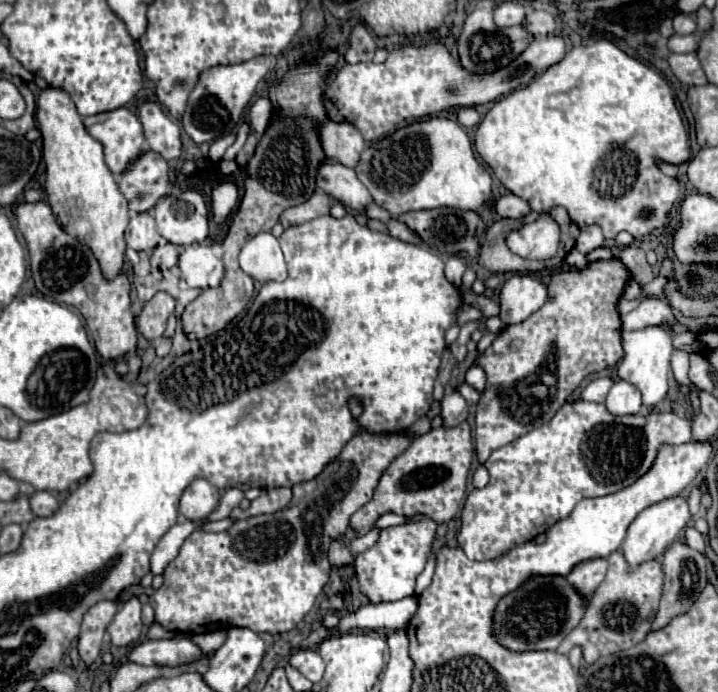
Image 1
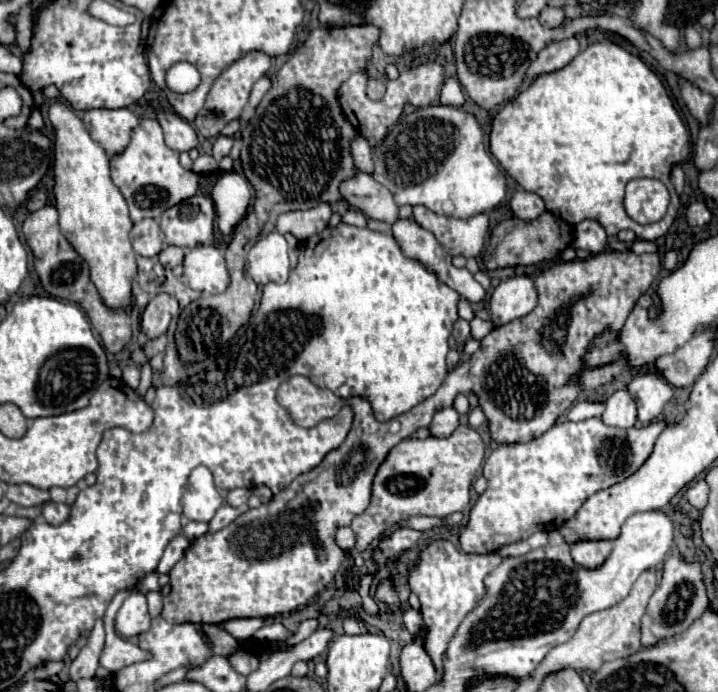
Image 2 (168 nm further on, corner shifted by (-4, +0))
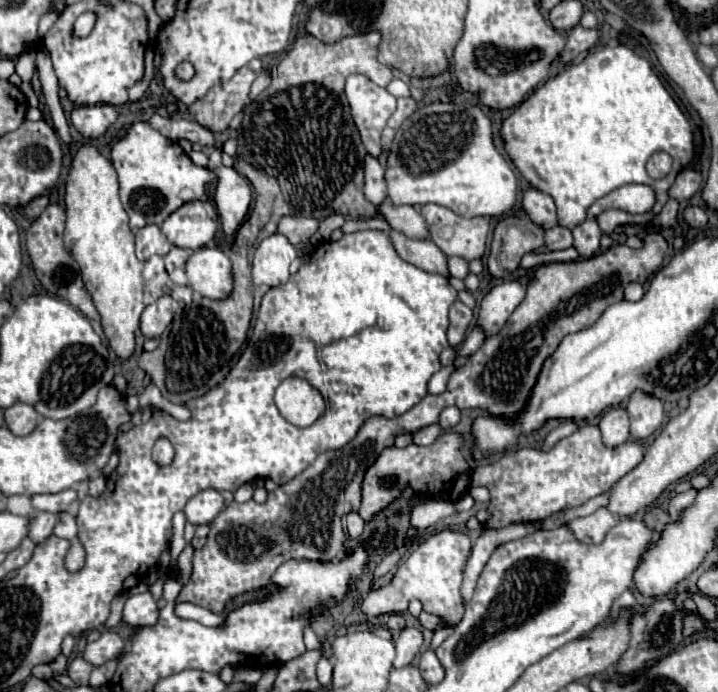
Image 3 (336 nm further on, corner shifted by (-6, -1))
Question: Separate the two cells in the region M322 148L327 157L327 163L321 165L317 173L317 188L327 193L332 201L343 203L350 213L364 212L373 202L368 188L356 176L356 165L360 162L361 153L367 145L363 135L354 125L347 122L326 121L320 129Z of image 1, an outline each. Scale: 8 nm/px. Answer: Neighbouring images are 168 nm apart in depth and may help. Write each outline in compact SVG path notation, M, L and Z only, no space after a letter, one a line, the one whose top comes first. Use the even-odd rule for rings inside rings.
M332 120L322 125L320 139L327 160L334 160L350 168L356 168L367 145L354 125Z
M327 160L317 173L317 188L327 193L332 201L343 203L350 213L364 212L373 202L368 188L356 176L355 168Z

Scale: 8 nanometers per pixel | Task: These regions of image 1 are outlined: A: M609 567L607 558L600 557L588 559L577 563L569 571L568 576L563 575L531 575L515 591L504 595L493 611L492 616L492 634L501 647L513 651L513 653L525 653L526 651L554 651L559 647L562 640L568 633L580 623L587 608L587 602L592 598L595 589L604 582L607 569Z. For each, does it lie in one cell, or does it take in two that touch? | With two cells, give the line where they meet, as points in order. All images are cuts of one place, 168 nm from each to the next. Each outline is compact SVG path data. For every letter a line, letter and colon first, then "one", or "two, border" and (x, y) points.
A: two, border (566, 576), (565, 578), (587, 601)

